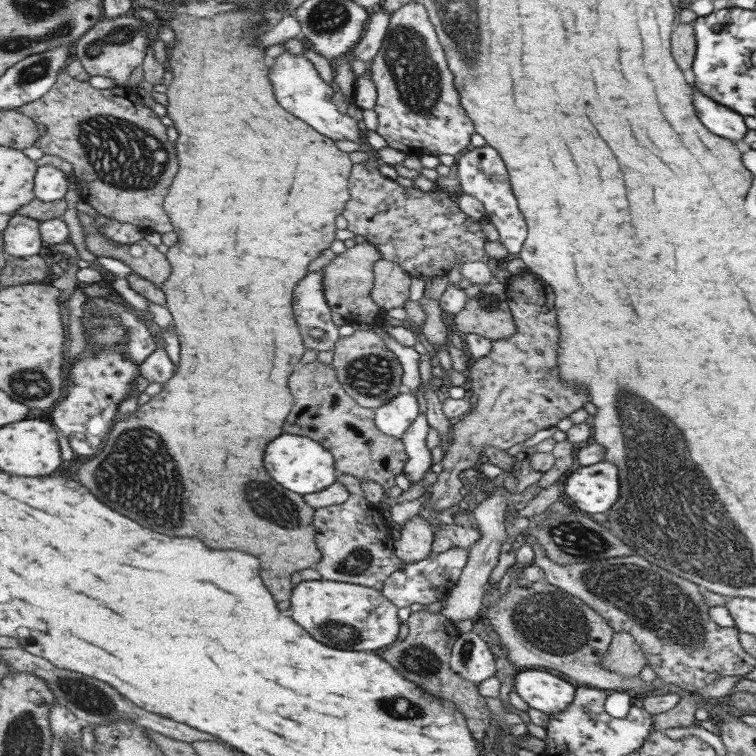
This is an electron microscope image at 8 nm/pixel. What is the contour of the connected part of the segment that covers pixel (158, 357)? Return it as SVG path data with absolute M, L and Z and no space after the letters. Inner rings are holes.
M163 334L151 336L151 338L156 345L155 352L140 365L141 375L148 380L149 384L161 384L161 382L167 382L173 376L175 364L169 358Z

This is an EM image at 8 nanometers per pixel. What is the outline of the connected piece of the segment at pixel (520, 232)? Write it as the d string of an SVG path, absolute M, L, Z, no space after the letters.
M489 145L475 147L461 155L458 160L457 178L465 194L478 197L491 222L498 230L498 241L511 253L520 253L528 238L528 222L521 212L520 203L514 193L510 174L500 152Z

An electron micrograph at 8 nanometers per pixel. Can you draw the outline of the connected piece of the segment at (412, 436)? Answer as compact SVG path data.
M421 414L402 438L409 455L404 475L409 482L421 481L423 486L428 485L422 479L430 473L433 464L430 449L427 448L429 427L428 417L426 414Z

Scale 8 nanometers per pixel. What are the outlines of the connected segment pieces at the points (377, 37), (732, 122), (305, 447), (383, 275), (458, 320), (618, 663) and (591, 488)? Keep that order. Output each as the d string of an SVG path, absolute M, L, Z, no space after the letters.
M380 10L372 12L369 17L369 24L365 27L365 34L361 41L353 48L355 58L369 64L381 50L387 32L389 32L391 15L389 11Z
M693 84L691 87L693 87L693 109L697 113L699 122L709 132L740 145L740 141L748 130L743 123L743 117L737 112L725 108L725 105L703 96L701 92L697 91L697 88L694 88Z
M285 432L273 446L269 446L269 454L265 456L265 468L279 484L299 494L313 494L338 483L339 471L336 469L335 457L328 447L316 439Z
M390 261L375 262L375 287L372 297L385 311L405 306L411 296L411 276L403 267Z
M494 281L480 287L479 293L469 299L465 308L455 315L454 326L465 335L481 334L481 336L489 338L492 342L513 337L518 326L509 304L505 283Z
M621 631L612 635L612 642L609 642L608 650L601 660L601 667L617 671L625 677L633 677L641 672L645 662L639 644L629 633Z
M601 461L591 466L579 467L575 472L566 474L562 493L566 499L571 498L572 507L577 511L586 514L607 513L616 504L617 498L620 498L620 478L616 464Z

